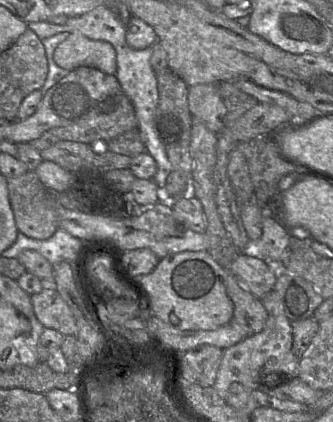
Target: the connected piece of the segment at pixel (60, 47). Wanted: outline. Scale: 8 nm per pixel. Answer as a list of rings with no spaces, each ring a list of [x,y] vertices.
[[[78,31],[70,32],[69,37],[57,45],[53,59],[67,70],[88,66],[115,75],[117,69],[116,53],[110,43],[89,39]]]

